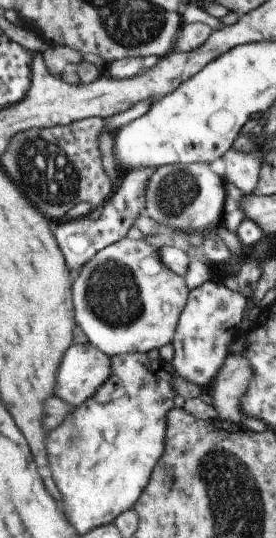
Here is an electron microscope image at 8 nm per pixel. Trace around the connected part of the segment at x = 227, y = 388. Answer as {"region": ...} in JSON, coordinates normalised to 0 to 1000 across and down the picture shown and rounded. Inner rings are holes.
{"region":[[[870,656],[826,658],[812,667],[804,690],[775,697],[768,712],[746,725],[768,742],[768,757],[786,777],[833,786],[870,788],[884,779],[862,760],[877,730],[891,727],[913,701],[906,678]]]}

